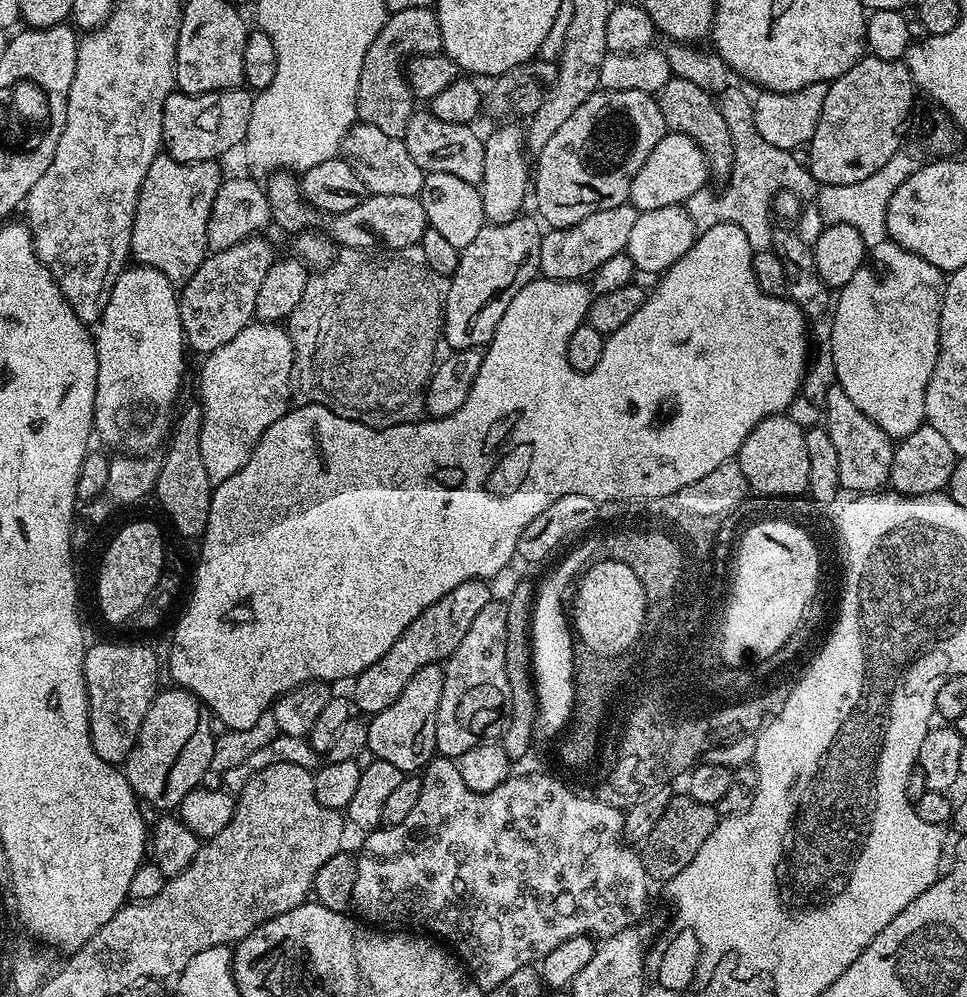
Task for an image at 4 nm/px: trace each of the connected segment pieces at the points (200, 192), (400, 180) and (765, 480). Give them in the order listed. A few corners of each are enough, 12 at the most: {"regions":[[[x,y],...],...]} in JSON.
{"regions":[[[161,154],[140,187],[130,256],[182,286],[209,255],[214,160]],[[355,123],[342,159],[369,193],[419,197],[425,172],[403,140]],[[766,416],[742,442],[757,488],[796,492],[810,482],[805,425]]]}

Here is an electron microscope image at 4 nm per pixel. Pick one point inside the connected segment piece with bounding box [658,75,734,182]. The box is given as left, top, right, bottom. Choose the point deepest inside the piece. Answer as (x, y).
(687, 108)

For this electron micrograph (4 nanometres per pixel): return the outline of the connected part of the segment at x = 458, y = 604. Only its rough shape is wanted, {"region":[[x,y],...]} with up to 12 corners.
{"region":[[467,580],[426,606],[351,681],[368,718],[398,702],[422,666],[447,662],[494,599]]}

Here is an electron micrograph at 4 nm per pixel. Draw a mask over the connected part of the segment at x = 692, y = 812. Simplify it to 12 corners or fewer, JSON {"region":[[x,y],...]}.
{"region":[[673,795],[640,861],[667,882],[694,862],[716,829],[713,805]]}

